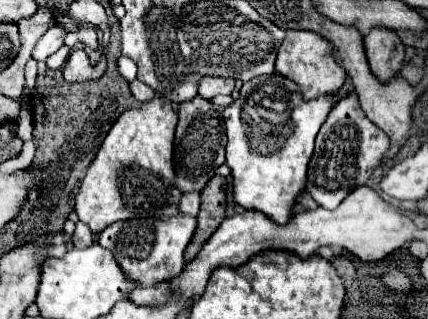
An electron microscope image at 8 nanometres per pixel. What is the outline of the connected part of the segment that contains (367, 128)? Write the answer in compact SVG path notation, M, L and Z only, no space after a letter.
M355 93L343 97L329 113L323 123L317 141L315 153L309 163L307 173L307 193L325 209L335 209L353 189L365 185L373 169L381 163L383 153L389 149L387 135L373 127L373 123L363 113Z

